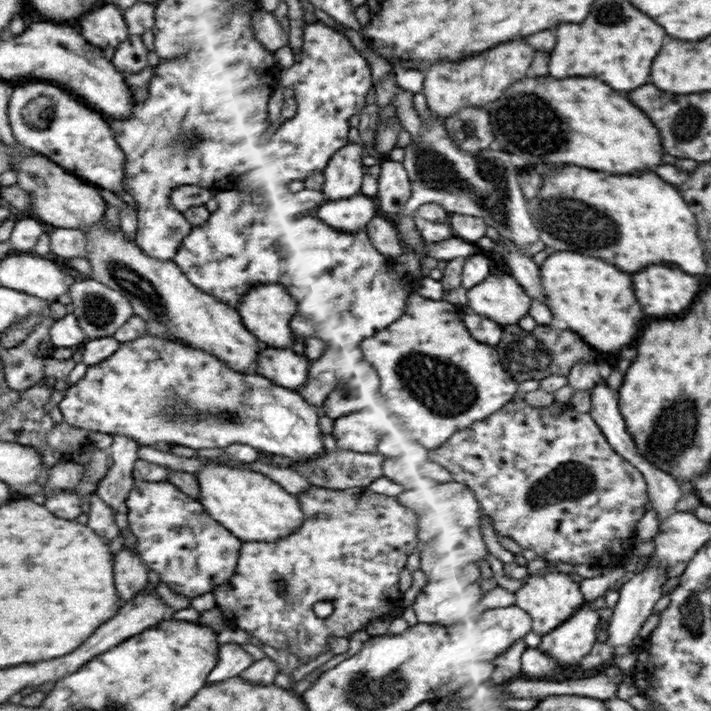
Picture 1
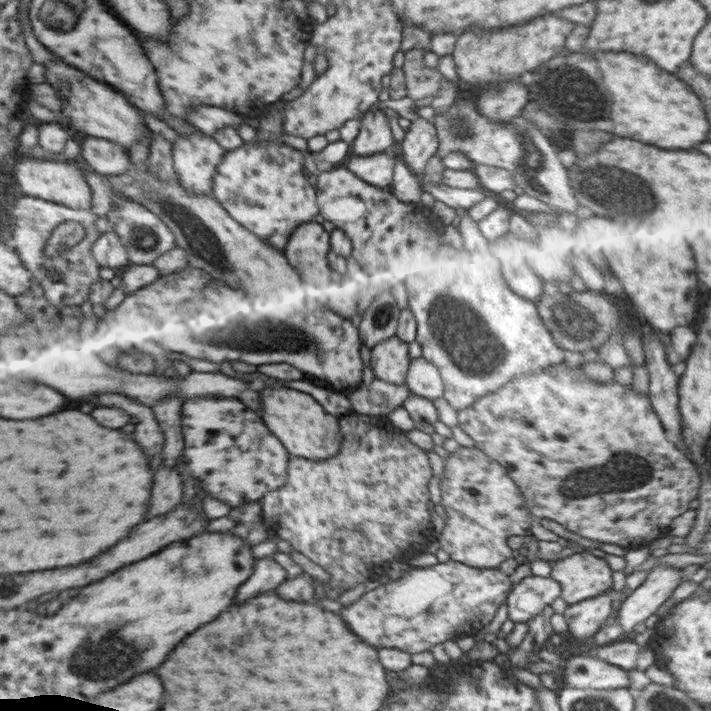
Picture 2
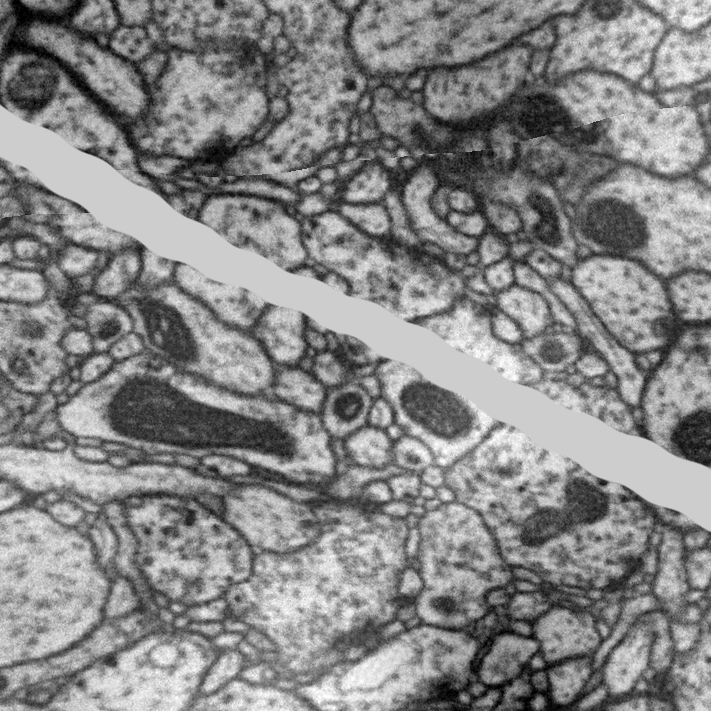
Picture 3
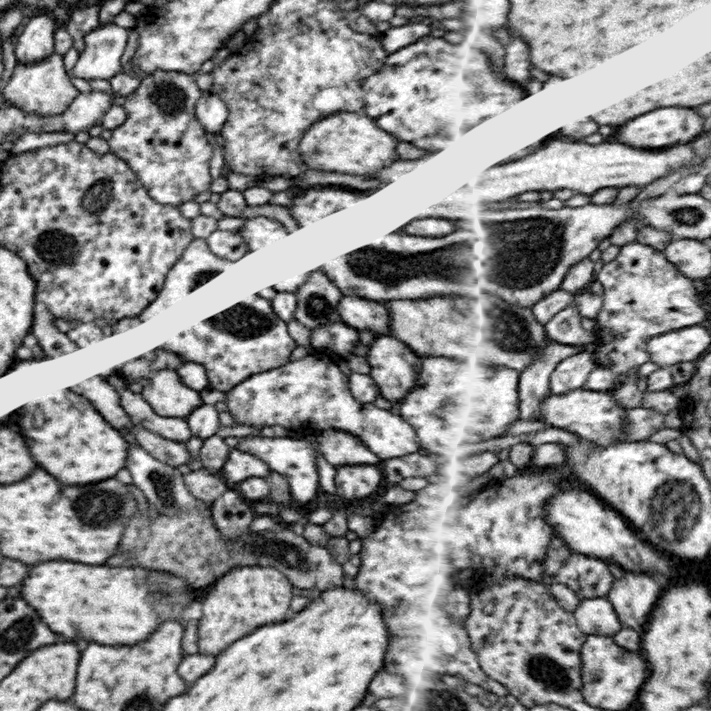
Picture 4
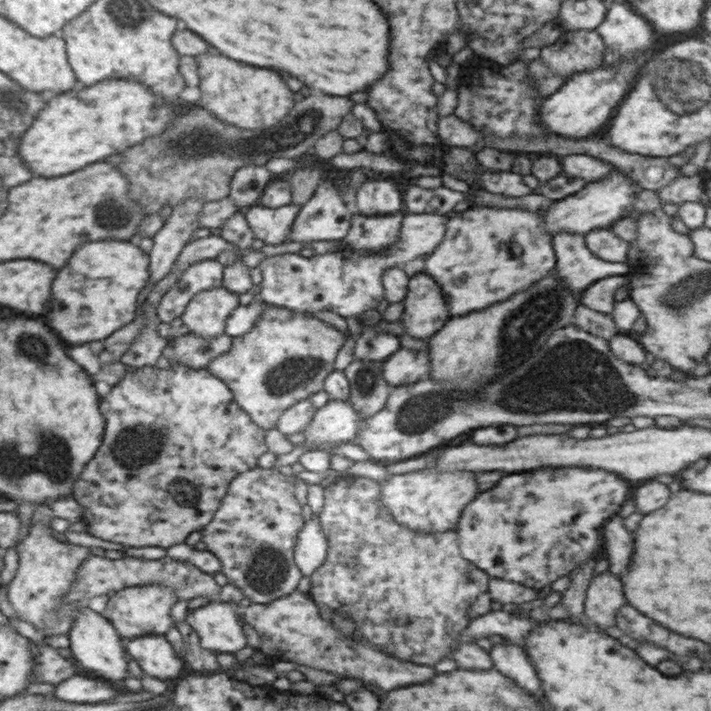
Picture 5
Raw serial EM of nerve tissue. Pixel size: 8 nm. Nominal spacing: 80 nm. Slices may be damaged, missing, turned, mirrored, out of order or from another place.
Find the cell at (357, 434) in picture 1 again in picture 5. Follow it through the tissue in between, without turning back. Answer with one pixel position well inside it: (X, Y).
(336, 423)

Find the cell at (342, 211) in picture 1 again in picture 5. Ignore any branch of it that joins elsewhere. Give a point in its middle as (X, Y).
(376, 232)

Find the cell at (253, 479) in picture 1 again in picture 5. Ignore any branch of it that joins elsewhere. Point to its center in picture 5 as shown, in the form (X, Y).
(430, 501)

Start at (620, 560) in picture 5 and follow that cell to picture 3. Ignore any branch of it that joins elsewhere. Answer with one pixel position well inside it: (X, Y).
(103, 533)

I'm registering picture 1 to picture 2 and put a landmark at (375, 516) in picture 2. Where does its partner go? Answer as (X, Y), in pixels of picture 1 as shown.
(343, 591)

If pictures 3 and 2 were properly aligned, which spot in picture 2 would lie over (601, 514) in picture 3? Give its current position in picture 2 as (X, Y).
(645, 480)

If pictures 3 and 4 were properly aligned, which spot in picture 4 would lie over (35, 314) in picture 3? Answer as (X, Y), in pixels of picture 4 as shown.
(643, 322)

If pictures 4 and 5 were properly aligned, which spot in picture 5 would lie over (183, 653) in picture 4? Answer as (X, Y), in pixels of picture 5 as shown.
(177, 56)

